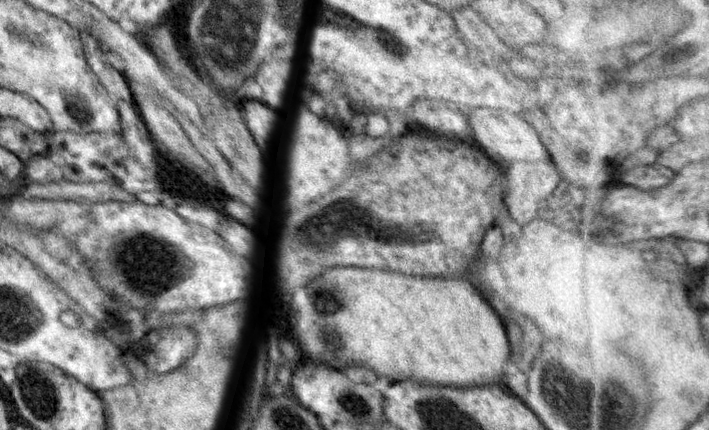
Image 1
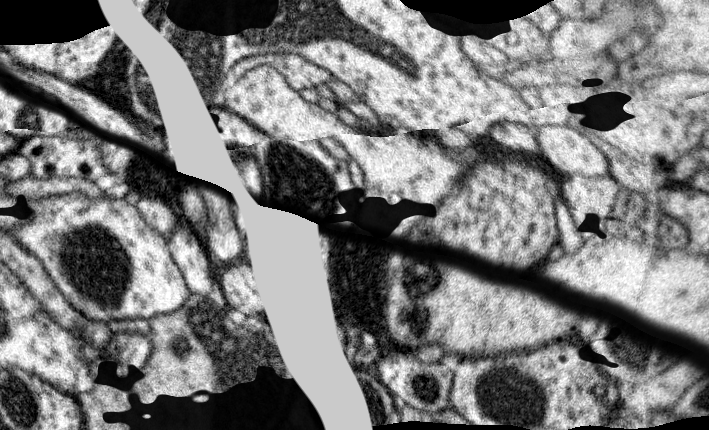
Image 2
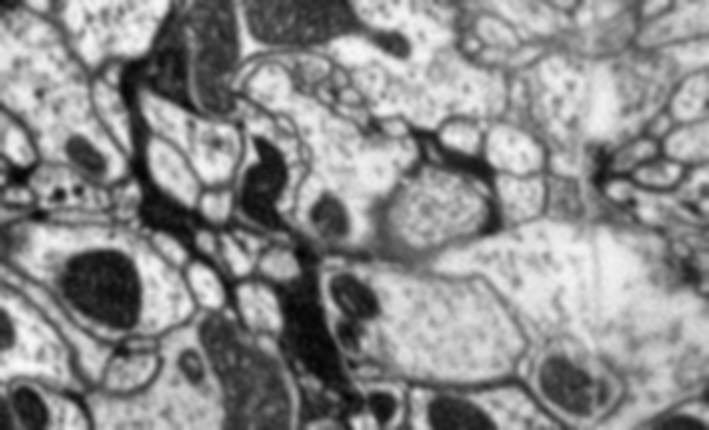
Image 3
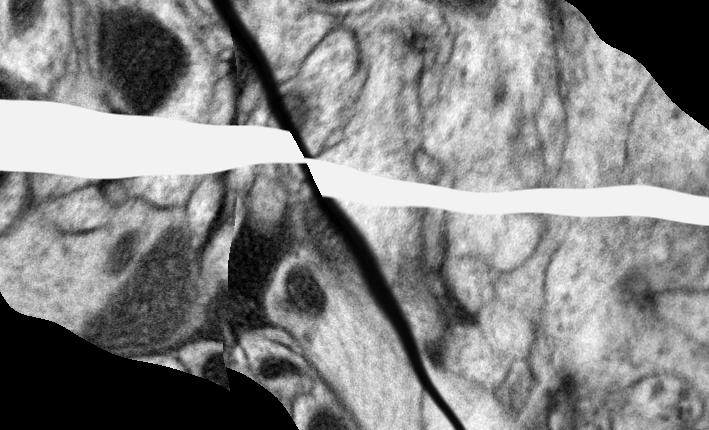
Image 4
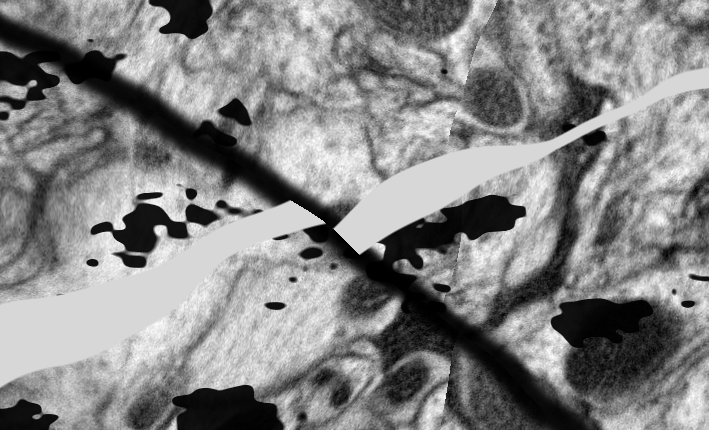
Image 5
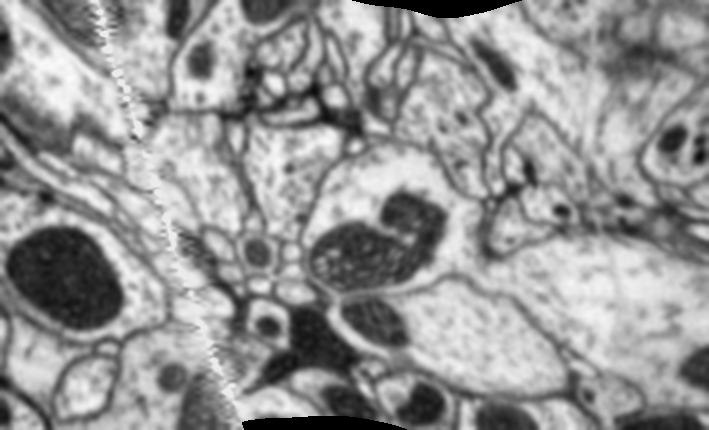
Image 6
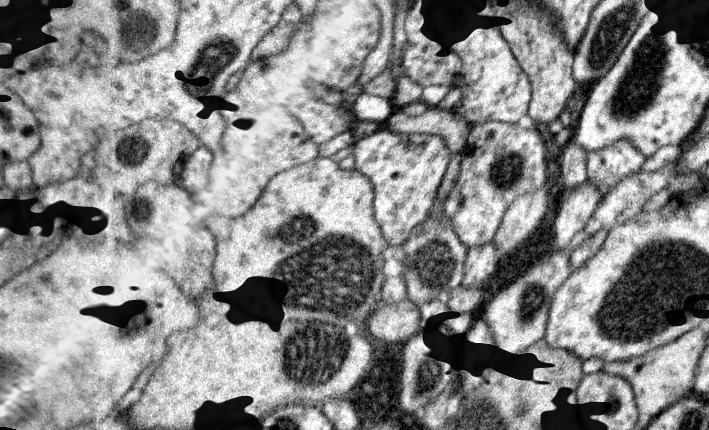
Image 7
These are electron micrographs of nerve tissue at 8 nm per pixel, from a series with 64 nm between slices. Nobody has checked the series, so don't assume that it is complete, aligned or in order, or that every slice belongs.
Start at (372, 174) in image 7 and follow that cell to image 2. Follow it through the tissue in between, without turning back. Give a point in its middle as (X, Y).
(303, 186)

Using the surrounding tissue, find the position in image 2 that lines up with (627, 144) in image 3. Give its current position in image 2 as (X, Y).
(691, 163)

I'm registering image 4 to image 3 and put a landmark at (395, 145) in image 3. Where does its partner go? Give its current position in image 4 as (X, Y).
(403, 219)

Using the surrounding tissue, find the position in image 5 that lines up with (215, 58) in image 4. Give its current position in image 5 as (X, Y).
(573, 288)

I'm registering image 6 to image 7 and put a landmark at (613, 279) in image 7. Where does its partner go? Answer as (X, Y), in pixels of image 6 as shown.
(107, 271)

